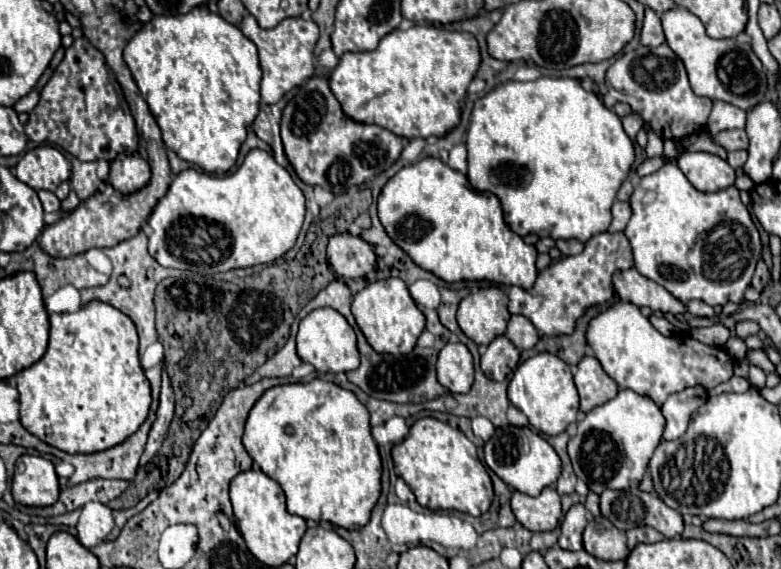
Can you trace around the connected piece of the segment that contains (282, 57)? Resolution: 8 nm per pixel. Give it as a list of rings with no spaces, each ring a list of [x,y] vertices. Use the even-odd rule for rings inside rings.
[[[246,14],[240,30],[246,38],[250,38],[260,52],[260,68],[262,68],[262,104],[278,102],[288,90],[302,84],[306,78],[314,74],[314,46],[318,42],[318,26],[314,20],[304,20],[300,16],[282,20],[272,30],[260,30],[256,18]]]

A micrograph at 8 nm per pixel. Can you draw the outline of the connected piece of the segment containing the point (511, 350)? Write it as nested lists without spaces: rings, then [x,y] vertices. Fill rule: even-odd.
[[[498,336],[482,354],[482,372],[492,378],[492,380],[504,380],[508,378],[510,372],[516,370],[520,360],[520,352],[518,348],[506,338],[506,336]]]

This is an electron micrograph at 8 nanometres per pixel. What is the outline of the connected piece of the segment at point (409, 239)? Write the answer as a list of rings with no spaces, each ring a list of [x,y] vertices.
[[[424,158],[416,164],[400,168],[382,188],[378,196],[378,218],[390,236],[420,268],[432,272],[444,282],[462,280],[488,280],[500,286],[522,286],[530,290],[536,280],[536,248],[526,244],[504,222],[500,200],[490,192],[478,192],[470,186],[468,178],[440,158]]]

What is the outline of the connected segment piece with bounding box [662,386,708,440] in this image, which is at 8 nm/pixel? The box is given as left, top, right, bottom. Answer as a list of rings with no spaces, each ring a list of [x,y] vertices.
[[[694,386],[682,392],[670,394],[662,406],[662,414],[666,418],[664,440],[680,438],[686,432],[692,412],[696,412],[706,400],[708,400],[708,394],[706,390],[702,390],[702,386]]]

